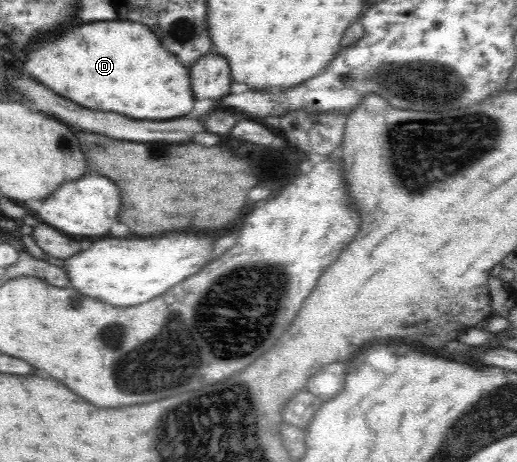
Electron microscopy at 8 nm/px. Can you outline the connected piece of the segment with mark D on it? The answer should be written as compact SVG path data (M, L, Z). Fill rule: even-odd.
M118 19L84 23L70 27L58 37L32 43L25 60L20 62L20 70L60 97L86 109L112 111L130 119L144 117L150 121L178 119L192 111L194 99L222 99L229 94L232 84L226 58L206 54L185 67L162 47L148 26Z

